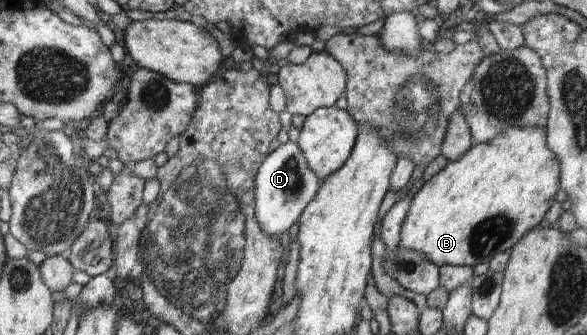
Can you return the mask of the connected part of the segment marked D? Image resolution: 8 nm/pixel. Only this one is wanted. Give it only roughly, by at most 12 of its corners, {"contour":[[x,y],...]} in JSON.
{"contour":[[293,141],[268,153],[255,178],[255,217],[280,236],[321,180]]}

